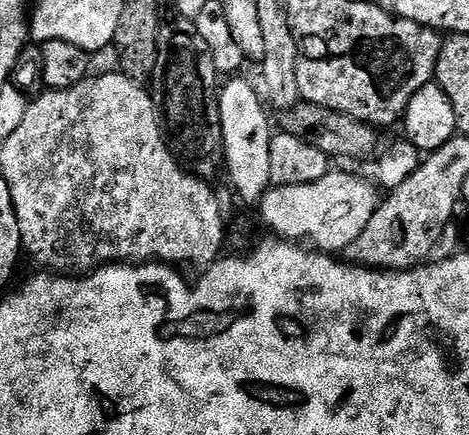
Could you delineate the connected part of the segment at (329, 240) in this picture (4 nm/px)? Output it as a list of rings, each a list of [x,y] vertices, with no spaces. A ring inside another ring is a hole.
[[[334,169],[330,174],[320,177],[320,181],[312,181],[308,185],[271,186],[260,200],[260,208],[262,207],[263,221],[274,230],[271,232],[277,238],[301,241],[323,253],[342,253],[348,245],[352,245],[352,241],[356,241],[356,237],[360,237],[360,233],[364,233],[364,225],[368,225],[379,202],[379,188],[369,178],[361,179],[358,175]]]

